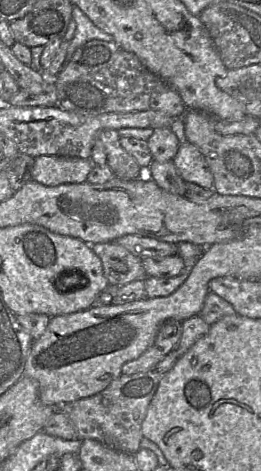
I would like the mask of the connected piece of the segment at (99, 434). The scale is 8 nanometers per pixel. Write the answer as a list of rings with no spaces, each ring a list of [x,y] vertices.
[[[172,350],[148,371],[134,375],[122,374],[103,391],[87,398],[65,403],[56,411],[62,412],[69,418],[78,439],[94,439],[113,449],[134,455],[141,449],[140,444],[144,438],[142,423],[159,383],[179,358]]]

